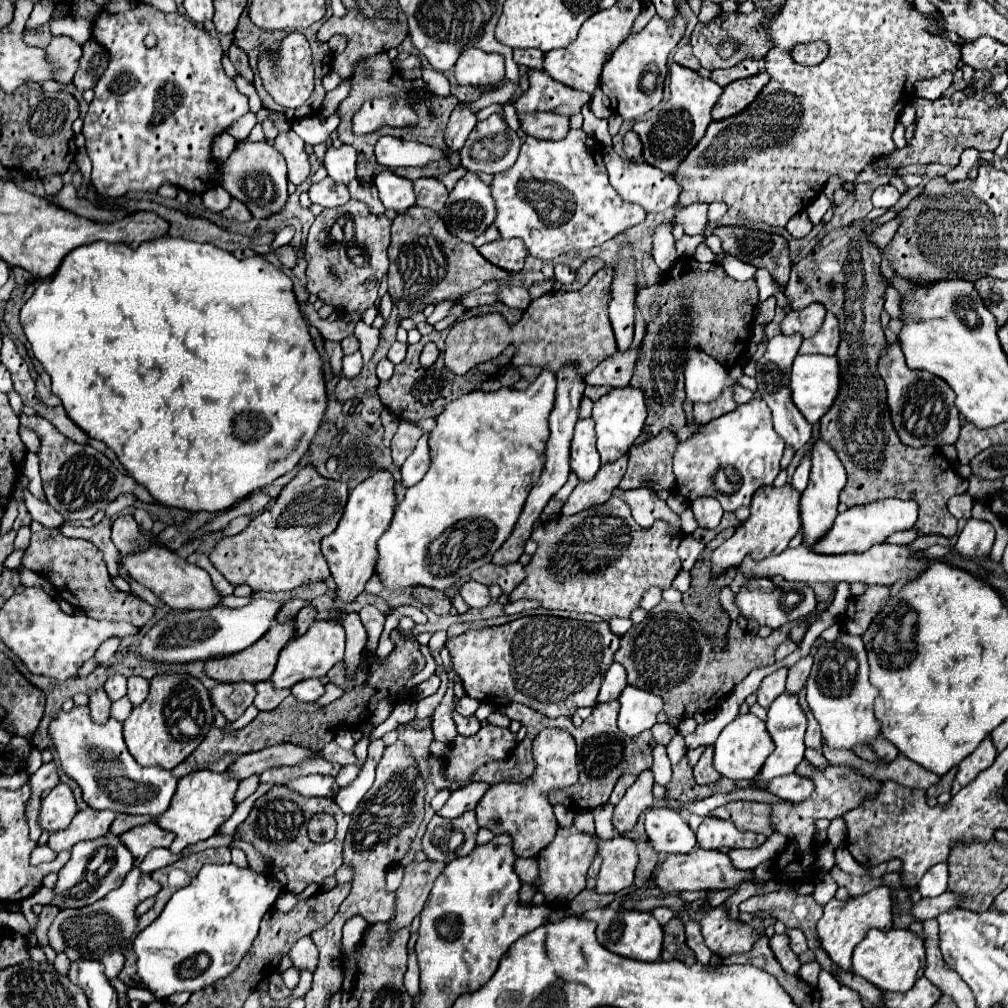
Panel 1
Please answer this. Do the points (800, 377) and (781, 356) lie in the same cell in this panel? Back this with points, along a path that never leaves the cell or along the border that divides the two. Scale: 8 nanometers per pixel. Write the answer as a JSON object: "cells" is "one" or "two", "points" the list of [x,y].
{"cells":"two","points":[[798,354],[793,360],[791,368],[789,390],[793,404],[799,409],[805,420],[812,425]]}

